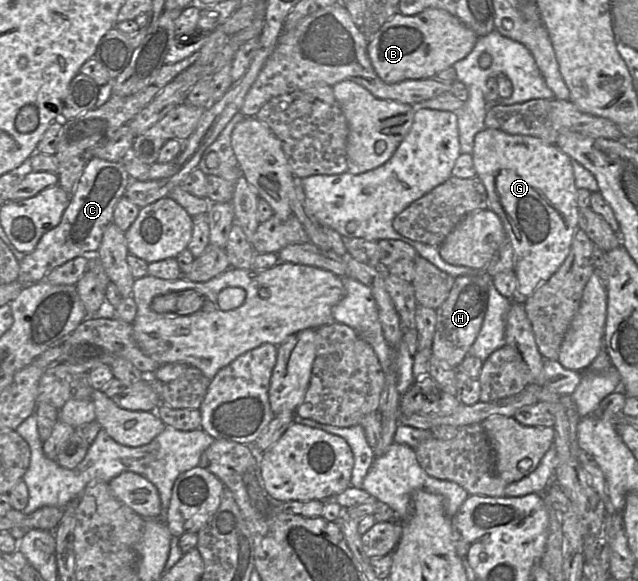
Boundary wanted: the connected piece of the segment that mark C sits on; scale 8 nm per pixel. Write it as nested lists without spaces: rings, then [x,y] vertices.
[[[91,158],[82,172],[60,223],[47,231],[36,248],[20,261],[18,281],[24,286],[35,284],[44,280],[52,270],[73,258],[95,255],[101,245],[106,227],[113,222],[115,206],[124,196],[129,183],[130,175],[123,161]]]

